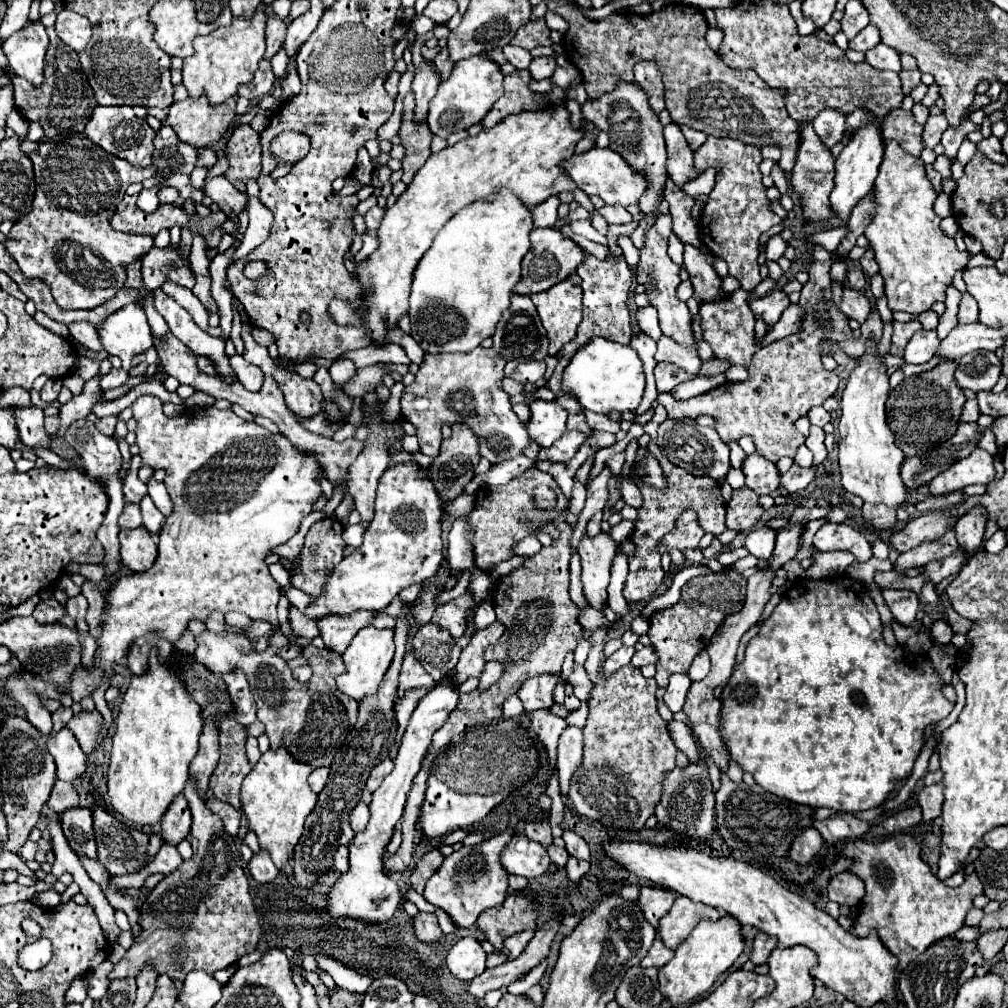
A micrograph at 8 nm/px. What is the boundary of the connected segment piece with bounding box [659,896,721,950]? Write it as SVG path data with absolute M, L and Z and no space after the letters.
M679 896L675 900L675 904L671 906L671 910L661 918L659 934L665 942L665 946L675 950L687 940L687 936L697 926L697 922L719 920L719 918L721 918L721 914L713 906L707 906L701 902L691 902L689 898Z

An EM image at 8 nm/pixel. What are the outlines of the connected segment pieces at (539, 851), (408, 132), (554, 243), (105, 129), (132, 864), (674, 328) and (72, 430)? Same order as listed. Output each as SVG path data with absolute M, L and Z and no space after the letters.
M515 834L501 852L501 864L509 874L519 874L531 880L541 876L551 866L551 860L543 844L533 842L523 834Z
M405 96L405 108L403 108L403 120L401 120L401 144L405 146L405 158L403 158L403 182L411 184L417 170L423 166L423 162L431 156L429 144L431 144L431 130L429 126L415 124L413 122L413 108L415 108L415 96Z
M535 228L531 234L531 250L525 254L523 262L521 262L521 280L515 284L513 292L517 294L535 294L535 292L543 292L551 286L555 286L557 282L565 280L567 276L571 276L577 266L585 260L585 250L575 244L571 238L563 236L561 230L557 228Z
M97 106L97 110L93 112L91 120L85 126L85 134L89 140L93 140L105 152L115 154L121 160L127 160L131 166L143 168L143 166L151 164L155 132L143 118L137 118L133 108L129 108L129 106Z
M93 808L95 838L99 862L109 874L135 874L149 864L149 836L137 828L125 826L103 808Z
M651 228L645 234L645 248L641 250L641 258L639 258L639 266L637 266L637 282L645 286L645 292L649 296L649 304L653 304L659 310L659 324L665 336L669 336L671 340L675 340L677 344L685 346L685 348L695 348L697 350L697 340L693 336L691 330L691 312L687 308L685 302L681 302L677 298L677 286L681 282L679 272L683 270L683 266L675 264L669 254L667 254L667 240L661 238L655 228Z
M83 420L83 422L73 422L73 424L67 428L67 432L65 432L63 438L65 438L65 442L67 442L69 446L73 446L75 452L81 456L83 468L85 468L87 476L93 478L93 480L97 480L97 482L101 482L101 486L103 486L103 490L105 490L105 494L107 494L107 498L109 498L109 508L107 508L105 520L103 520L103 524L101 524L101 530L97 532L97 538L99 538L99 542L105 546L105 552L107 552L103 564L107 566L105 578L109 578L111 574L115 574L115 572L119 570L119 538L117 538L119 526L117 526L117 520L119 520L119 516L121 516L121 512L123 512L123 504L125 504L125 496L123 496L123 490L121 490L121 480L119 480L119 474L117 474L117 470L119 470L119 466L121 466L121 452L119 452L119 448L117 448L115 438L101 434L101 432L97 430L97 426L95 426L93 422L87 422L87 420Z

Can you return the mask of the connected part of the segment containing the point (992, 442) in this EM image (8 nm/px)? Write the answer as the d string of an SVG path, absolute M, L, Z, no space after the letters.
M990 429L985 430L981 440L979 441L979 447L986 450L991 455L995 455L998 452L998 446L996 443L996 438Z

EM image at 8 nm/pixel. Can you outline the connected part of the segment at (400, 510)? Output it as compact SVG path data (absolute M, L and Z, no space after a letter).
M413 462L391 466L379 480L375 518L363 536L363 546L335 566L325 584L325 596L313 598L313 606L309 606L305 616L313 620L327 614L345 616L361 608L379 612L403 588L429 582L443 560L441 512L441 498L433 482L419 476Z

